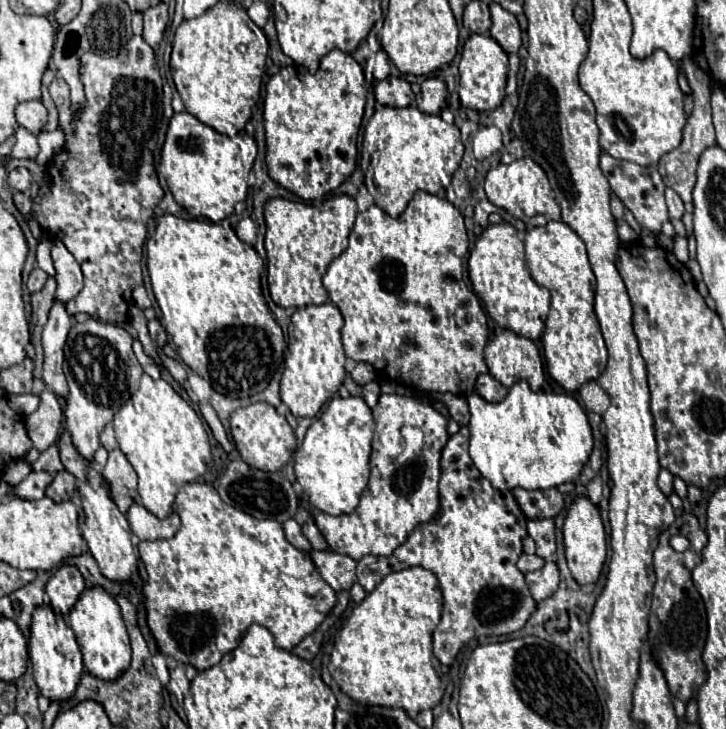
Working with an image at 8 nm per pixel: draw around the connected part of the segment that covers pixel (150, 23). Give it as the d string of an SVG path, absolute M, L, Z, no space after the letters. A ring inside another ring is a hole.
M159 3L155 5L153 9L147 9L143 13L143 19L145 19L145 27L143 27L143 39L155 47L161 37L163 37L163 31L165 31L165 25L167 25L167 3Z

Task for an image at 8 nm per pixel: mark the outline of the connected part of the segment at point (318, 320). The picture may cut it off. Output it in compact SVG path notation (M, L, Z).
M333 303L301 307L291 315L289 341L284 354L281 401L295 417L315 417L345 379L345 353L341 345L343 317Z

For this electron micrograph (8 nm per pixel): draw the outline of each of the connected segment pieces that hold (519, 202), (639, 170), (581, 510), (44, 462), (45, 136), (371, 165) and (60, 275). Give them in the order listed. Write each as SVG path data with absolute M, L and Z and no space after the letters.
M531 157L517 159L509 165L501 163L495 169L491 169L485 177L485 193L493 205L509 211L511 215L515 215L517 219L521 219L529 227L545 225L547 221L561 217L561 209L553 197L553 189L549 185L549 179L547 179L545 171Z
M609 153L601 155L601 171L607 177L613 193L623 201L623 205L635 215L635 219L653 233L661 231L661 225L669 219L669 211L665 205L665 181L657 167L641 167L631 161L619 161L609 157Z
M575 495L567 515L565 515L565 525L563 525L563 541L565 541L565 557L567 557L567 565L571 569L571 575L575 577L575 581L579 585L587 585L587 583L595 583L599 579L605 555L607 555L607 535L605 535L605 527L599 515L597 505L593 505L589 501L589 497L585 495Z
M51 445L49 449L45 449L31 467L33 467L33 471L51 471L51 473L63 471L63 465L59 461L59 449L57 449L57 445Z
M57 127L55 131L43 131L39 135L39 155L35 157L37 163L47 165L53 159L53 153L57 153L57 149L61 149L61 145L65 145L65 133L61 133L61 127Z
M381 107L375 111L365 129L359 167L365 176L364 184L367 185L371 197L375 199L375 205L379 205L387 215L399 217L417 191L427 191L431 195L437 195L439 189L448 187L453 173L461 163L461 157L463 157L463 143L459 129L455 125L445 123L439 115L421 113L415 107L405 107L405 109Z
M55 241L51 249L51 257L55 263L55 271L57 271L55 273L57 277L55 299L69 301L77 297L83 285L83 273L81 273L81 267L77 265L77 259L69 253L69 249L65 249L65 245L61 245L61 241Z

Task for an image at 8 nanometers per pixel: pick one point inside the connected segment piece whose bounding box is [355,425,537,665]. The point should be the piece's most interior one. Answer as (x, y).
(472, 545)

